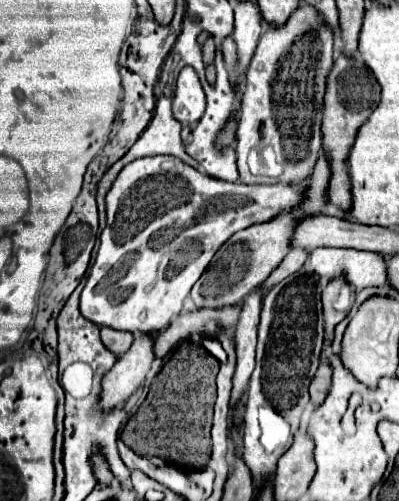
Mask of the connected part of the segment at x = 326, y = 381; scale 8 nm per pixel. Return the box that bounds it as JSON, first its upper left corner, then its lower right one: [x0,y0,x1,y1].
[310,360,330,404]

